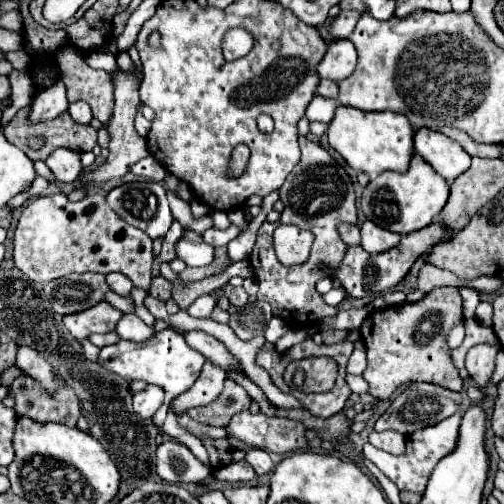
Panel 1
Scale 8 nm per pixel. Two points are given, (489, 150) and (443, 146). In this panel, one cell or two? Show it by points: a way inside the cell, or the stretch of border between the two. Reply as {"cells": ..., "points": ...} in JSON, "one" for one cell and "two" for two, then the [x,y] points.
{"cells":"two","points":[[435,130],[454,139],[472,158]]}

